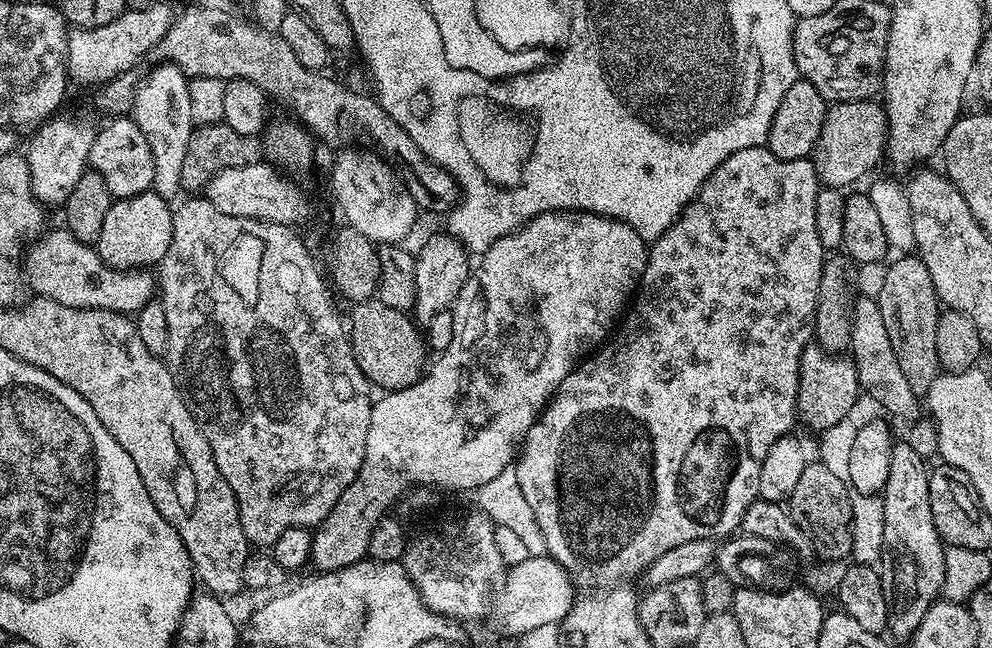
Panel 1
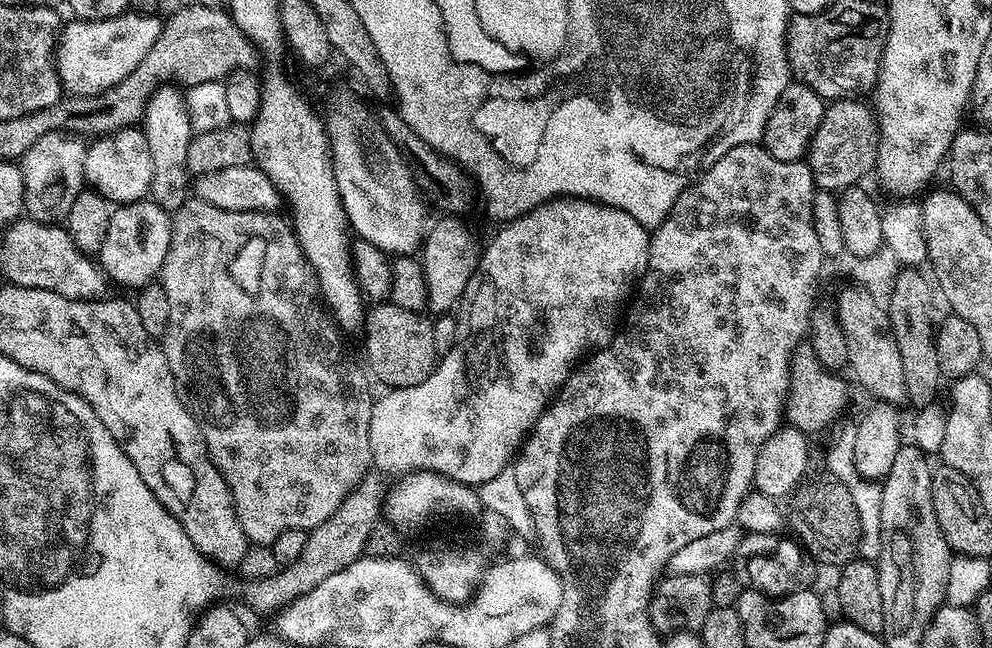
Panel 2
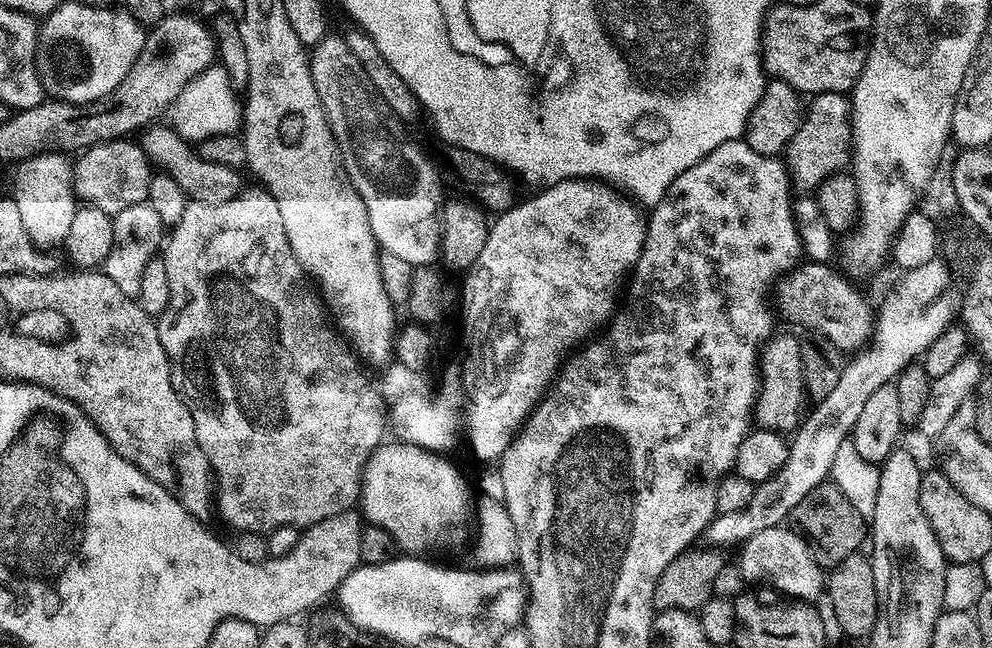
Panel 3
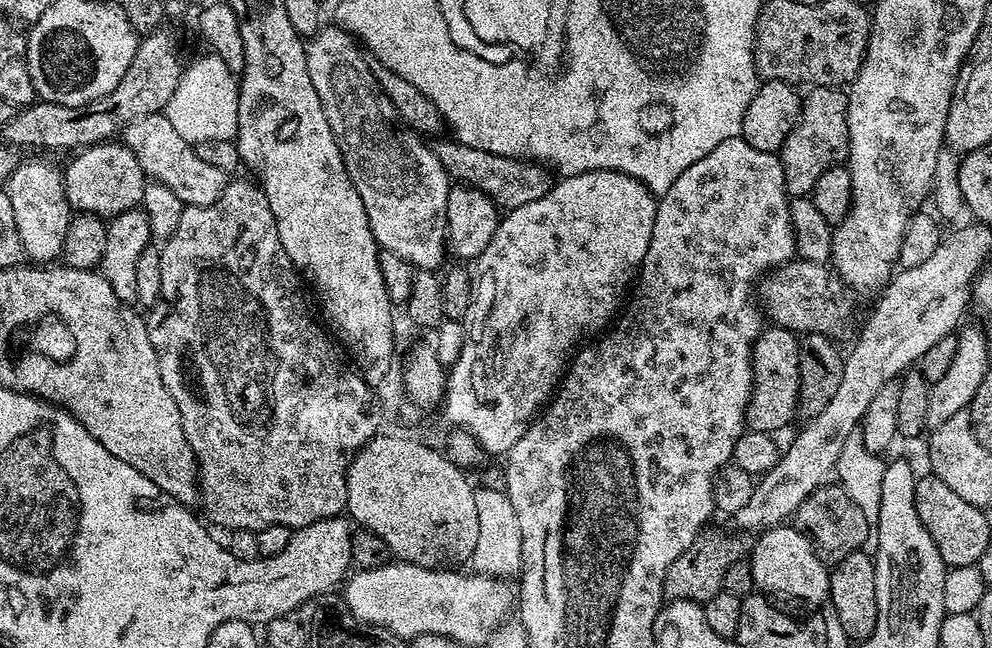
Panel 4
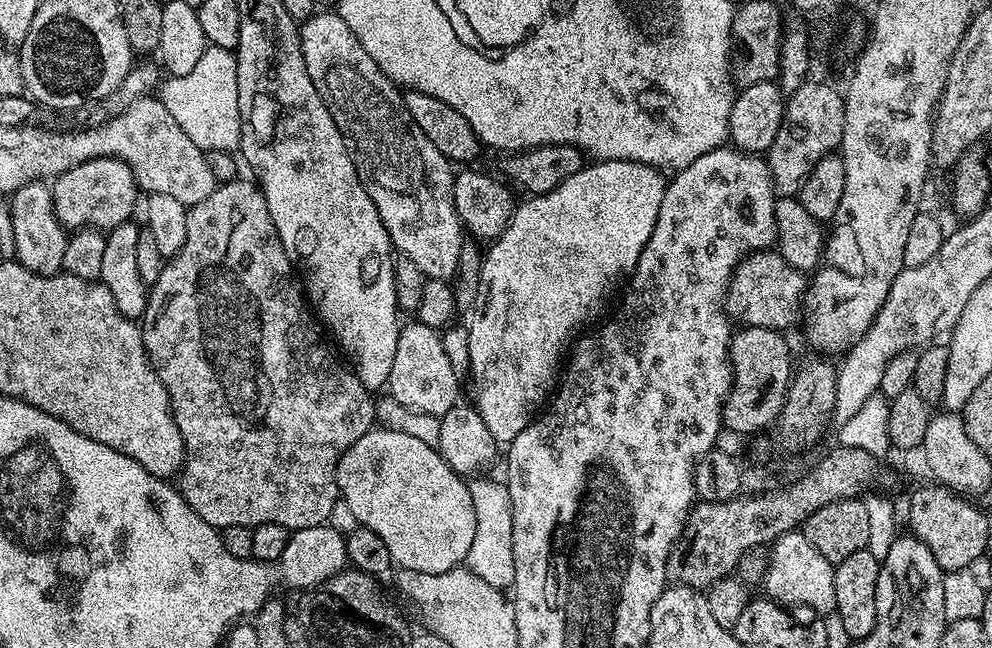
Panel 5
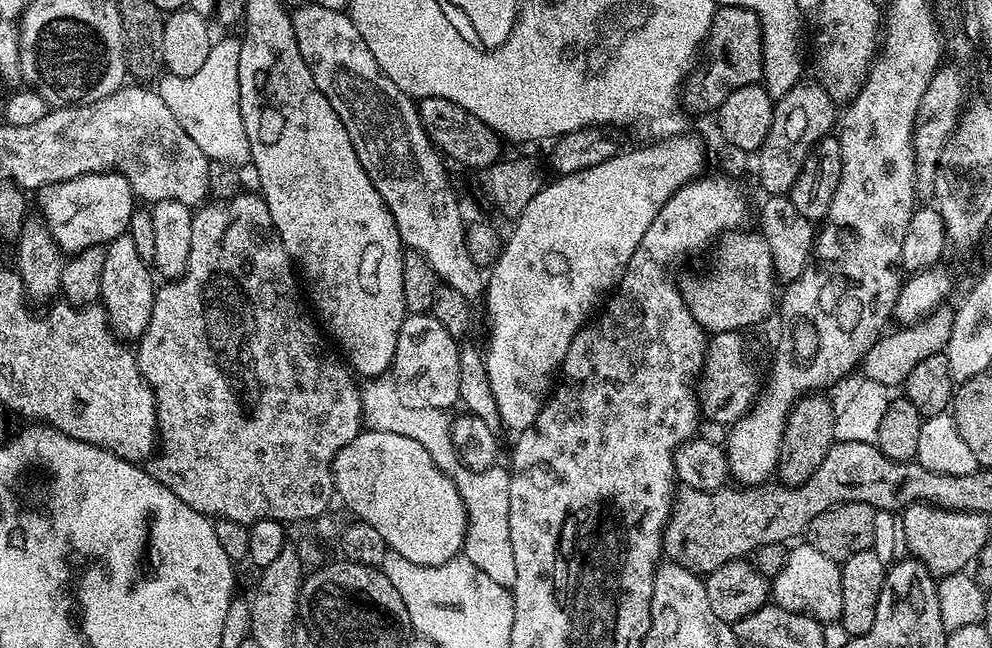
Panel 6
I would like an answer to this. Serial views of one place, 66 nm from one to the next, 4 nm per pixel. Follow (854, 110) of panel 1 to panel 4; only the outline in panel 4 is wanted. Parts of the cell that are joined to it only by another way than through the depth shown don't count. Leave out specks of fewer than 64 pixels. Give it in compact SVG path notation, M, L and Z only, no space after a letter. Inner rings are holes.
M813 87L809 96L803 97L800 106L800 117L790 130L786 142L780 147L780 165L784 167L784 188L789 197L808 196L811 193L814 182L826 174L826 170L843 165L848 159L848 98L840 88Z

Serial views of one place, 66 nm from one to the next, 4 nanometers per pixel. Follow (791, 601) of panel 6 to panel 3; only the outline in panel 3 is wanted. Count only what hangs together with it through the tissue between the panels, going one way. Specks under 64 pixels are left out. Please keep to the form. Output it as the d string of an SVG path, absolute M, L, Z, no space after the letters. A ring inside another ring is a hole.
M777 526L762 530L750 537L739 552L740 568L746 570L749 577L752 575L756 580L769 580L778 591L788 595L785 597L795 598L800 602L812 602L821 591L822 576L819 576L821 573L816 561L812 559L808 543L791 527Z

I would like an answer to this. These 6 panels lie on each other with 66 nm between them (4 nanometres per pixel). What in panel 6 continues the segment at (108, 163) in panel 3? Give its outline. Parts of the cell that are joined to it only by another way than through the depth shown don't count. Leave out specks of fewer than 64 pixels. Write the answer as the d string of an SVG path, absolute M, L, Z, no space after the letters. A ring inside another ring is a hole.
M95 172L54 182L39 189L38 196L43 222L65 254L81 252L99 244L107 246L114 238L125 235L132 213L138 208L130 182L117 172Z

